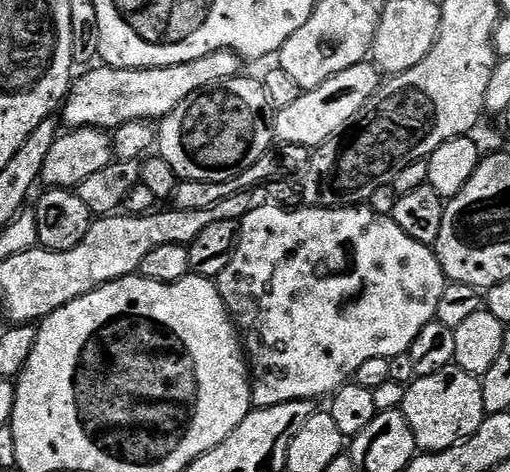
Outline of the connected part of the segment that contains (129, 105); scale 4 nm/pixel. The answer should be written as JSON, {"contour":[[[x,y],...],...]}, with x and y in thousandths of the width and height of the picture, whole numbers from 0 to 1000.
{"contour":[[[418,110],[412,119],[402,119],[390,127],[378,127],[367,136],[347,136],[345,140],[322,140],[320,144],[220,144],[214,140],[184,140],[175,146],[171,161],[155,159],[139,176],[137,201],[125,214],[118,246],[127,269],[143,275],[149,271],[198,271],[202,275],[222,275],[233,271],[237,263],[269,263],[273,258],[310,258],[353,216],[361,216],[373,203],[394,195],[400,186],[414,186],[433,169],[453,169],[457,161],[469,159],[476,150],[476,129],[461,110]]]}

